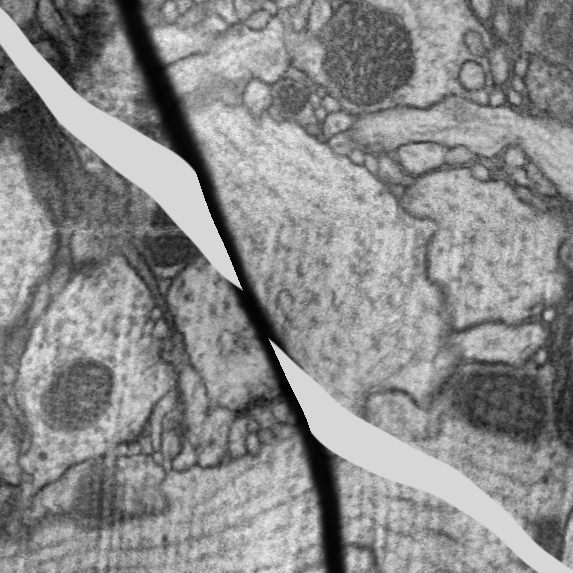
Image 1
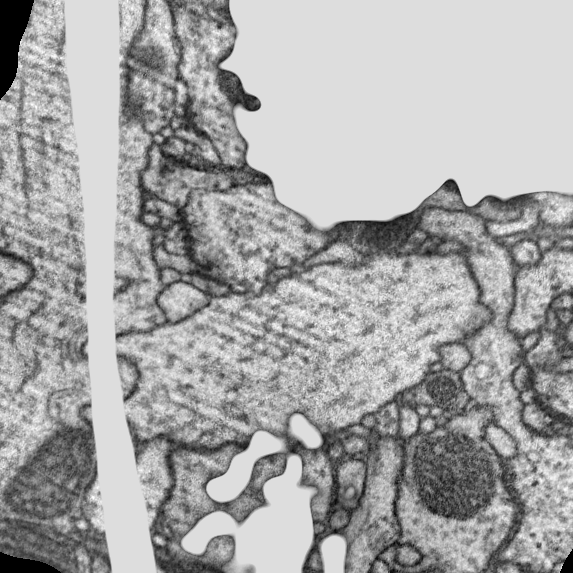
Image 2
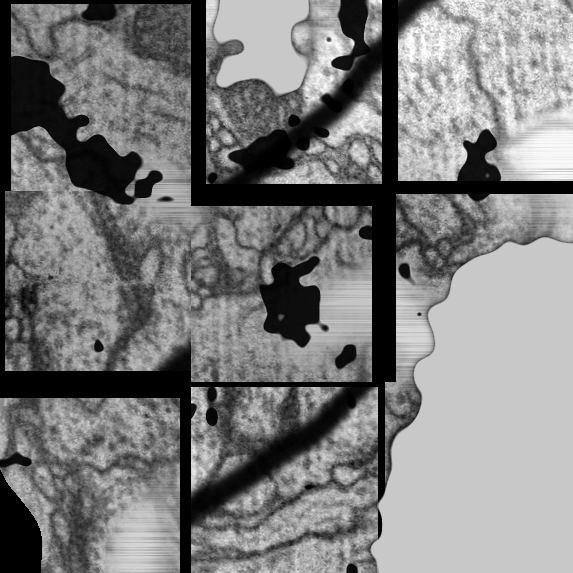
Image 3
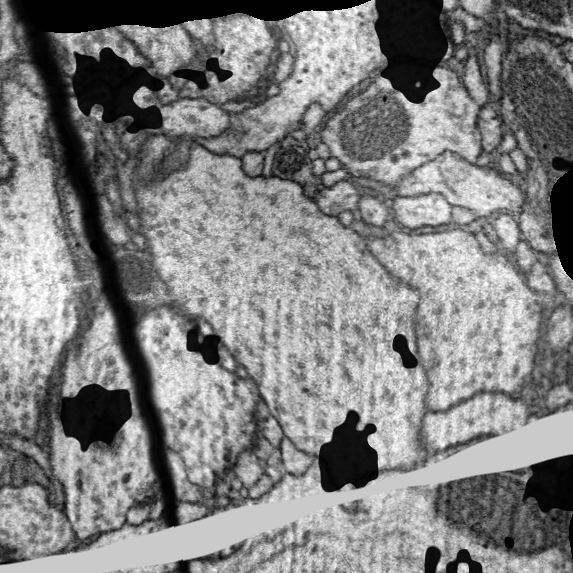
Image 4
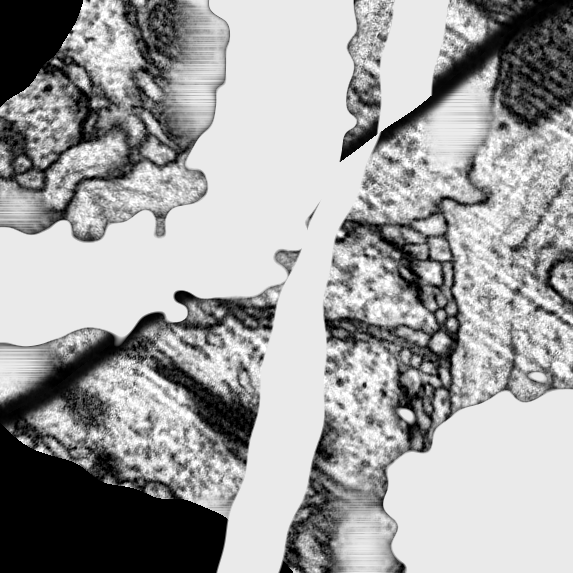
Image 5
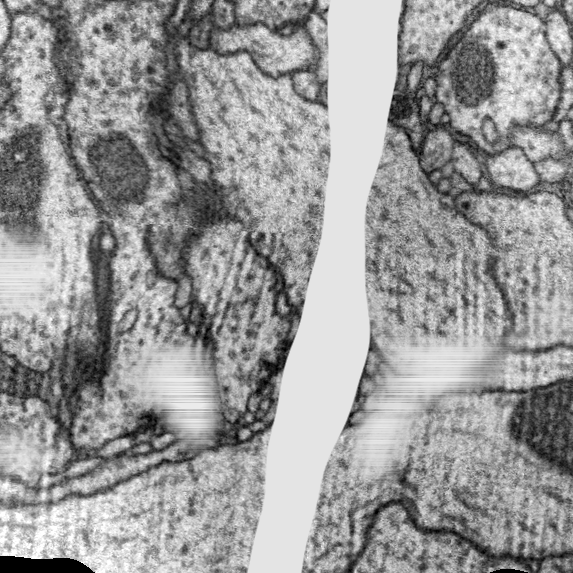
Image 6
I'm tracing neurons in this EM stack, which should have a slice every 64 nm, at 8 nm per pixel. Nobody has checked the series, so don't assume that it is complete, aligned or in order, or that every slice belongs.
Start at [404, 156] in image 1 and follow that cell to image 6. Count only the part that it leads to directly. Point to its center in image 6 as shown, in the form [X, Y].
[511, 169]

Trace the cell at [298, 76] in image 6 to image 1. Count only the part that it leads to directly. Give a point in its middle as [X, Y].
[257, 100]

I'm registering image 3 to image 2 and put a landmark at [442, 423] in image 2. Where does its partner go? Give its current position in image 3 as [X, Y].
[214, 124]

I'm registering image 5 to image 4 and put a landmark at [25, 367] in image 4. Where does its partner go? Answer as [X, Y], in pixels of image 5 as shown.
[185, 446]

